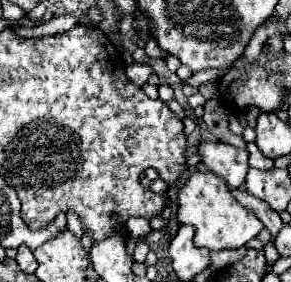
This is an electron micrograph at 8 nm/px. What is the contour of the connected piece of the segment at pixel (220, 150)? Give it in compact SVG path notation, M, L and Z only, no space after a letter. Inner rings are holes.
M201 140L197 146L197 154L207 170L221 176L231 188L239 188L243 184L249 170L247 150L239 150L225 142Z

